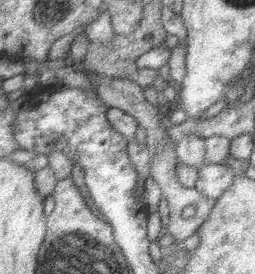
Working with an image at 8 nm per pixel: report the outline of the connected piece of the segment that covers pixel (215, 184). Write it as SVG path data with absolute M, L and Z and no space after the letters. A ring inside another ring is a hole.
M204 165L200 167L200 179L196 185L196 191L200 191L202 195L210 197L210 199L220 199L224 193L228 193L230 187L234 187L234 179L236 179L236 169L228 167L228 165Z

